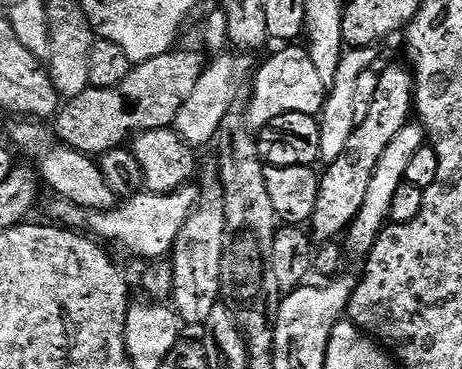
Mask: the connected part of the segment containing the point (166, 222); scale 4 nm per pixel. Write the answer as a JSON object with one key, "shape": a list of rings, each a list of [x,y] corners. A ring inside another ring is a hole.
{"shape":[[[190,184],[181,187],[173,194],[150,194],[142,192],[133,198],[124,199],[111,210],[85,211],[66,198],[54,197],[49,206],[49,214],[54,223],[65,228],[81,228],[86,222],[89,225],[88,233],[98,239],[106,238],[109,242],[118,242],[129,254],[144,260],[164,259],[170,253],[190,214],[199,205],[199,190],[196,185]]]}

